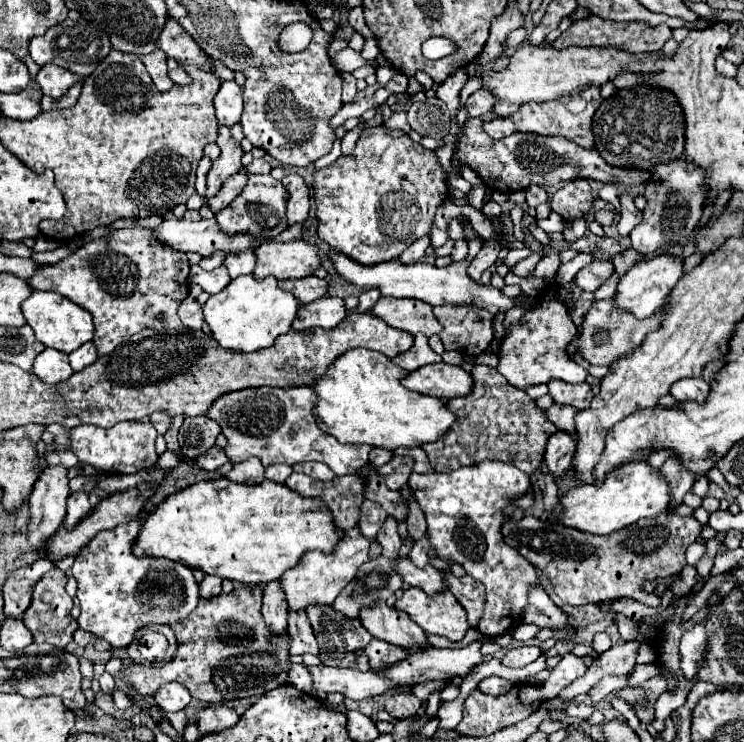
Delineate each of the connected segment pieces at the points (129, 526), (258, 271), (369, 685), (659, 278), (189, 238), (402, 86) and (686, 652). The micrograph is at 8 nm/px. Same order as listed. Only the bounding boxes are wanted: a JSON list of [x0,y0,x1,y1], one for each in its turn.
[[71,511,199,647],[255,239,321,279],[307,665,395,699],[613,255,683,319],[155,219,263,257],[385,73,407,95],[681,625,707,679]]

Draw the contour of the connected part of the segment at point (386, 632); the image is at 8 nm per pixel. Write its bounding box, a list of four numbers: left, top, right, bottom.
[361,601,429,649]

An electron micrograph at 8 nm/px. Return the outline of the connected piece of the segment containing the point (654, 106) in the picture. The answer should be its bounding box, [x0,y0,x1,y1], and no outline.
[593,85,685,171]

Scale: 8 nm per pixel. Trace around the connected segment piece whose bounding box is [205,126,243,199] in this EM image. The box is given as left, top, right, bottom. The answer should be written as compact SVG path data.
M220 126L217 133L217 145L221 147L221 157L217 157L207 173L207 193L205 193L205 199L217 195L217 191L221 189L223 181L241 171L243 165L241 165L241 155L243 155L243 149L239 147L239 143L235 143L229 135L229 127Z

